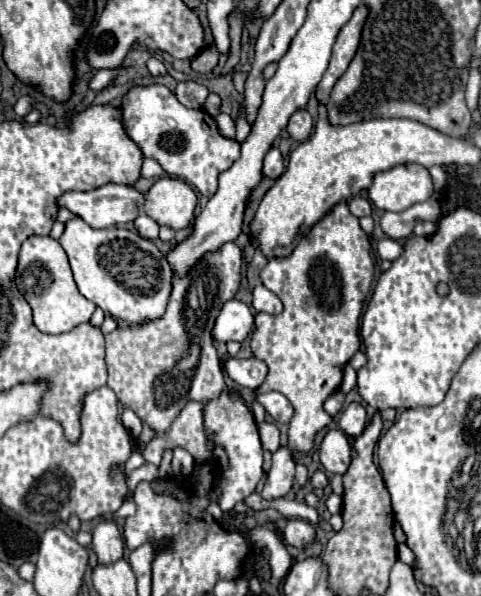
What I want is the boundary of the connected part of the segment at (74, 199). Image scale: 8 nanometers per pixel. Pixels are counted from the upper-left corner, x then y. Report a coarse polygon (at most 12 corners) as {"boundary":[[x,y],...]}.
{"boundary":[[110,183],[68,191],[58,205],[104,229],[134,221],[142,199]]}

